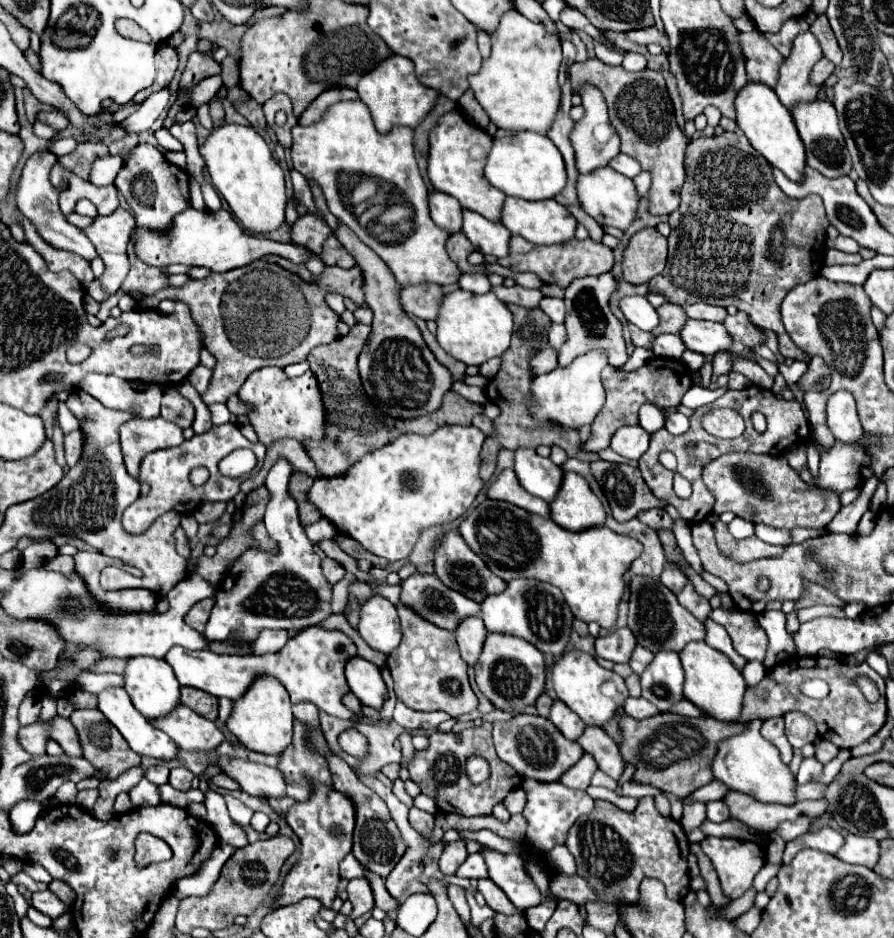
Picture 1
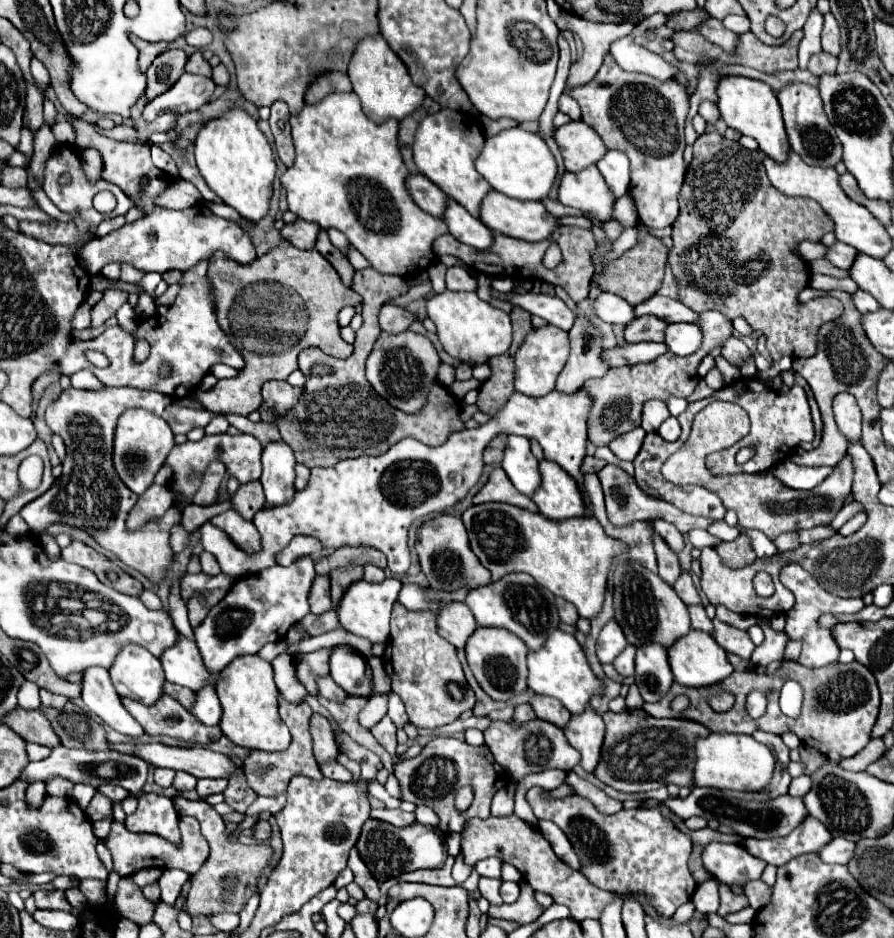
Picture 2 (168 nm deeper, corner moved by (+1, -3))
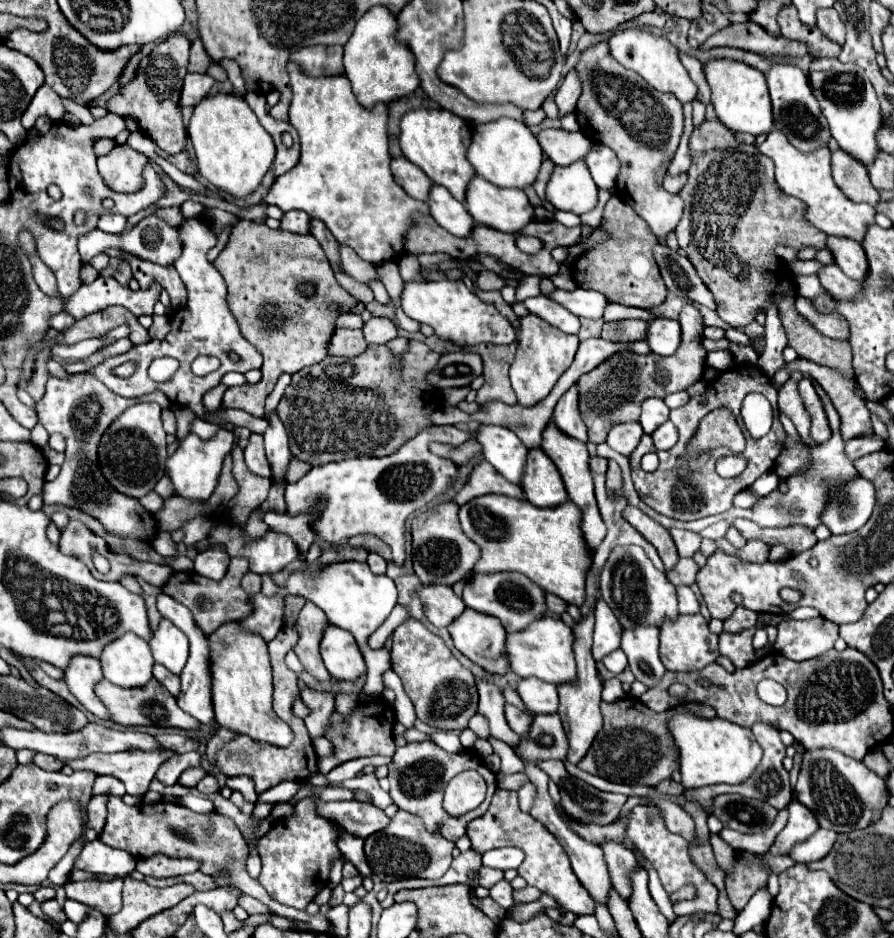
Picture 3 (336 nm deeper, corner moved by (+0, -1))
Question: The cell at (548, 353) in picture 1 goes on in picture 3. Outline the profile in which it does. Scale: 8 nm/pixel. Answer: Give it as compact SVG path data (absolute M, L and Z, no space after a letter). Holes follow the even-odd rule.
M528 314L528 316L518 318L516 340L518 340L518 350L510 366L512 388L518 396L518 404L536 406L540 400L544 400L550 394L558 378L570 368L574 354L578 350L578 336L564 334L562 330L544 322L542 318Z

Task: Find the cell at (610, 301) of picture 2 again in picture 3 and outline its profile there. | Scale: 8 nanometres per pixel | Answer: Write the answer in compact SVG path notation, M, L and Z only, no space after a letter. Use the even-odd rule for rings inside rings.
M556 288L552 294L548 294L548 298L552 298L554 302L558 302L580 318L602 318L602 312L608 304L608 300L600 292L584 288L576 288L572 292Z

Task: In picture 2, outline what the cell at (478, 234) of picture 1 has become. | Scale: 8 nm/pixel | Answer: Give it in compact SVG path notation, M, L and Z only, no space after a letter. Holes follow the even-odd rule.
M449 198L447 210L445 210L445 222L449 226L449 232L463 244L469 244L477 250L489 250L493 232L479 220L473 218L463 206L459 206L455 200Z

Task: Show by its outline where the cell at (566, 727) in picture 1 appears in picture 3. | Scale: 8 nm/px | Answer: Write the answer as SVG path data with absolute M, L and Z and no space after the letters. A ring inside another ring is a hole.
M530 676L518 682L518 694L534 714L554 714L558 710L558 692L554 684L544 684Z

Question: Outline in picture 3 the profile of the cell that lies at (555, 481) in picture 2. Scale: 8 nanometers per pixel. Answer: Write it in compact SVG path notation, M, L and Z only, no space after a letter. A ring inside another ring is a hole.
M532 448L528 452L520 486L524 488L526 500L540 508L560 506L568 500L558 468L542 448Z

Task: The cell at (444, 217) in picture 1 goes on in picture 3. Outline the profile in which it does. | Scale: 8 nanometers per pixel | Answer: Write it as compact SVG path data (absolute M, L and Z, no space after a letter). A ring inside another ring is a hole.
M392 158L392 174L398 186L402 186L412 198L416 200L428 200L428 192L430 192L430 180L428 176L424 176L424 172L420 172L420 168L416 168L416 164L404 160L404 158Z

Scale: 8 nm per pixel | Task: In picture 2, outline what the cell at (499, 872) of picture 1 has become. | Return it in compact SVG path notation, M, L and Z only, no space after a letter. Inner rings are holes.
M503 880L501 882L501 898L505 904L511 904L519 898L519 884L517 882L507 882Z

